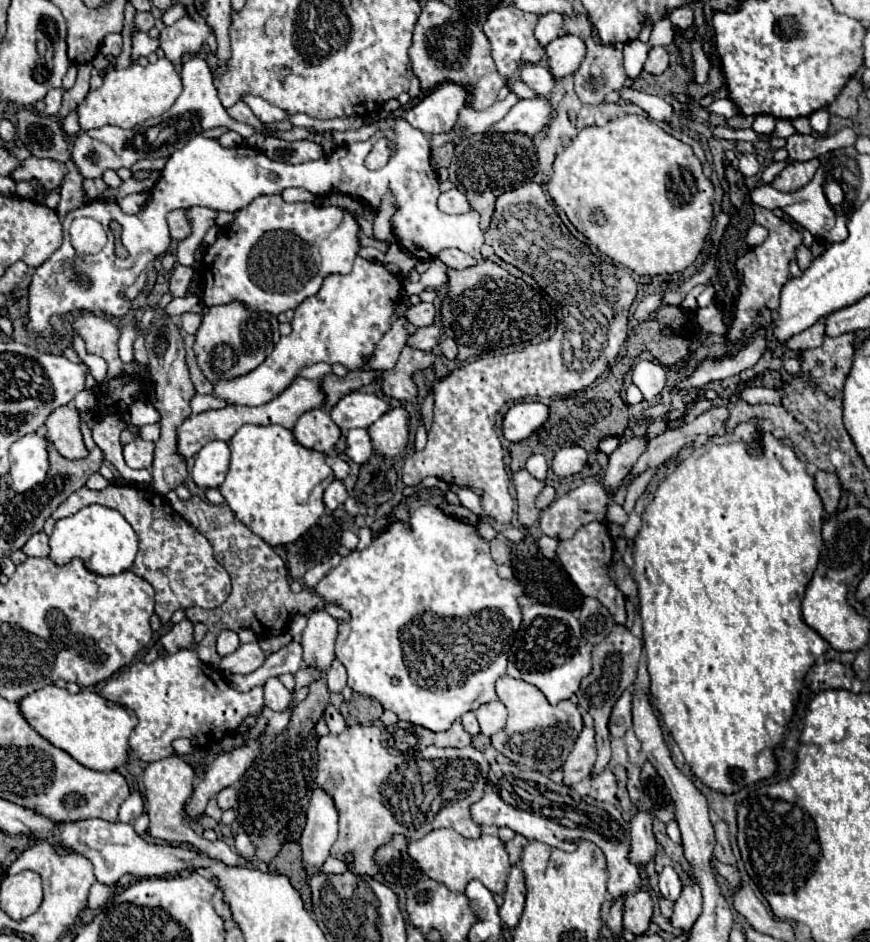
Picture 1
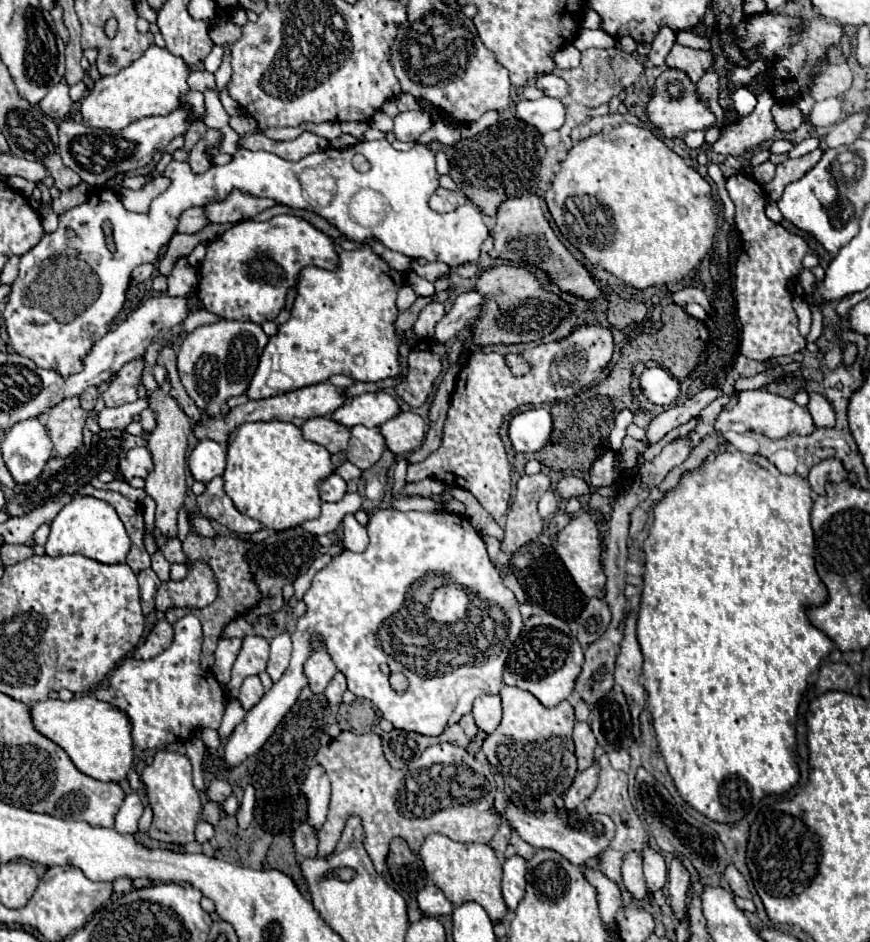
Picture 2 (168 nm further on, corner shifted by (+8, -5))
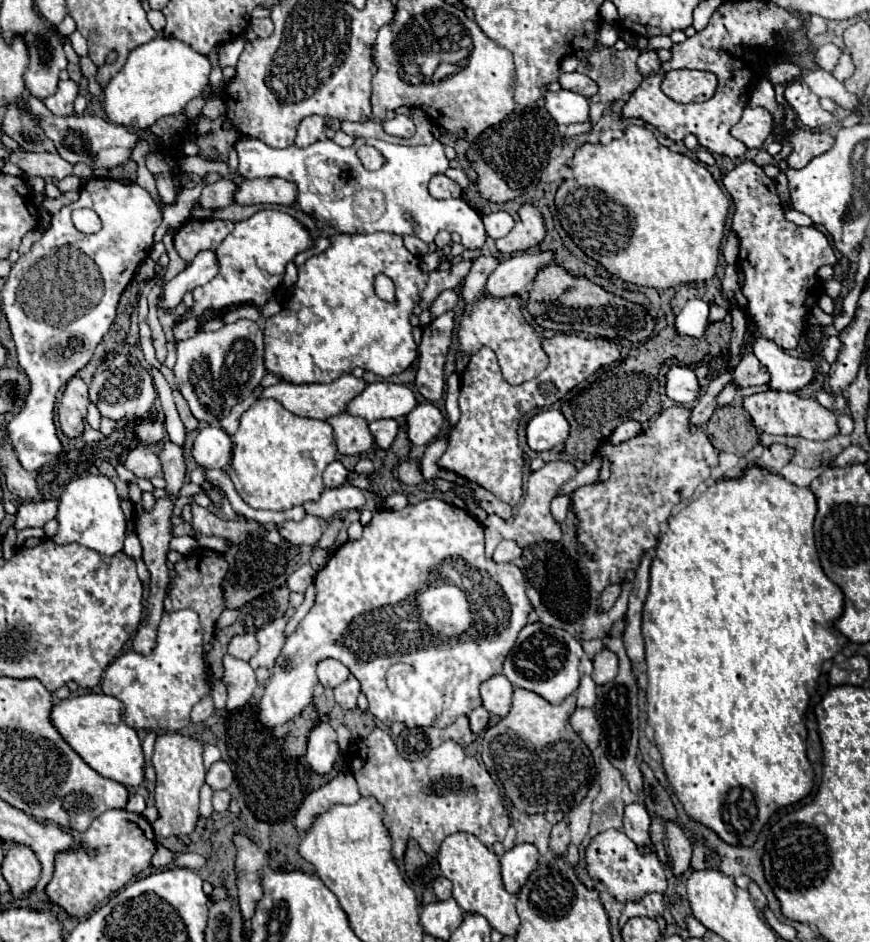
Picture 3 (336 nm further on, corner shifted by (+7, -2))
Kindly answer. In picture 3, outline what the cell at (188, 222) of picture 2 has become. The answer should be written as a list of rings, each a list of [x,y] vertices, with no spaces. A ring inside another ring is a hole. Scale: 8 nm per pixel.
[[[223,178],[215,184],[209,184],[203,188],[197,206],[205,208],[205,210],[221,210],[221,208],[229,206],[229,204],[233,204],[233,188],[235,188],[235,184],[229,182],[227,178]]]

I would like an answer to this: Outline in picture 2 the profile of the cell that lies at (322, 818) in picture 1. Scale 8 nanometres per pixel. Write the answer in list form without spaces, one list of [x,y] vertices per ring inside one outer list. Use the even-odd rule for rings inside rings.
[[[312,765],[312,769],[304,779],[302,793],[308,799],[308,823],[314,829],[320,829],[322,823],[326,821],[328,803],[330,803],[330,781],[324,767]]]

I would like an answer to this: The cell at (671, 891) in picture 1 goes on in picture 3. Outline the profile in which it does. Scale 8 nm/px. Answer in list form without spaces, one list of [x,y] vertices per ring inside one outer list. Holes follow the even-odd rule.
[[[629,804],[629,806],[625,806],[623,822],[625,822],[625,834],[637,844],[637,848],[655,852],[655,846],[651,842],[651,834],[649,834],[651,816],[645,810],[643,804]]]

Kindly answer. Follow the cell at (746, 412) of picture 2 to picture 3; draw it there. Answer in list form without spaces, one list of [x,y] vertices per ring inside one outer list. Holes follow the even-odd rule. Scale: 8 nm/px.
[[[777,390],[759,392],[753,396],[747,396],[743,400],[743,406],[751,414],[753,426],[759,432],[781,434],[781,436],[801,436],[807,440],[827,440],[829,436],[835,436],[839,432],[835,412],[825,410],[813,398],[799,398],[793,392],[777,392]]]

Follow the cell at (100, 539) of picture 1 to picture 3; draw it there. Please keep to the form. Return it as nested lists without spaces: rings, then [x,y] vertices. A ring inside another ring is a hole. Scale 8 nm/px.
[[[101,474],[81,476],[81,478],[71,480],[65,486],[63,496],[59,500],[57,522],[59,522],[59,528],[51,540],[59,546],[77,542],[77,544],[87,546],[87,548],[91,548],[99,554],[105,554],[105,556],[113,556],[113,554],[123,552],[127,522],[125,522],[123,510],[119,506],[119,496],[115,492],[113,482]]]

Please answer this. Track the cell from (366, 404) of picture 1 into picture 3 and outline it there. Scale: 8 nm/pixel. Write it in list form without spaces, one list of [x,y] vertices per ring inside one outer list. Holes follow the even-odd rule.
[[[375,382],[369,384],[359,396],[355,396],[347,404],[347,414],[359,416],[367,422],[381,420],[381,418],[403,418],[415,408],[417,400],[411,388],[403,384],[389,384],[389,382]]]

